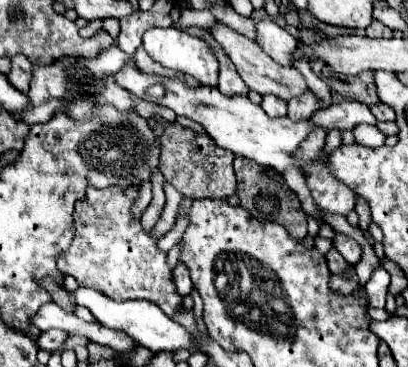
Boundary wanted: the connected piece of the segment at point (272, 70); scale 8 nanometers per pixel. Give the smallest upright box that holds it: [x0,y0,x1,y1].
[211,23,307,101]

